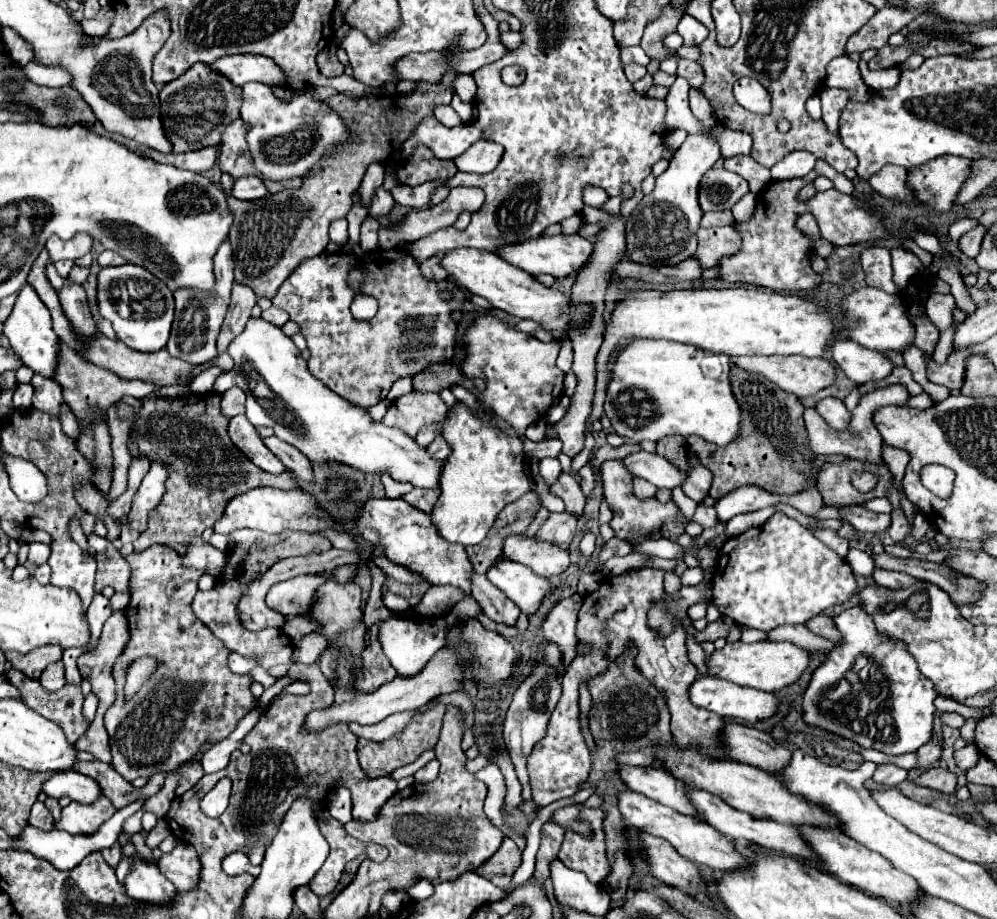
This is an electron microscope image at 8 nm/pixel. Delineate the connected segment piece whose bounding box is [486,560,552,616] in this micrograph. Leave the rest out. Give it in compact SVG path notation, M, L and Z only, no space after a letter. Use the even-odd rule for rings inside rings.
M510 560L496 562L486 572L486 578L496 584L508 598L512 598L528 616L536 614L544 596L552 590L552 582L548 578L542 578L528 566Z

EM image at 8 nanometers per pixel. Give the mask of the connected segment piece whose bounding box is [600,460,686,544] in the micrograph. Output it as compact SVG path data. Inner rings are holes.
M608 460L600 466L602 478L604 478L604 496L606 502L614 514L610 526L616 532L616 538L626 540L632 544L640 543L644 540L641 538L670 538L670 534L678 536L684 532L686 526L686 518L682 522L676 522L676 514L678 514L678 506L674 502L662 504L656 498L646 498L640 500L634 496L632 490L632 474L622 466L620 460Z

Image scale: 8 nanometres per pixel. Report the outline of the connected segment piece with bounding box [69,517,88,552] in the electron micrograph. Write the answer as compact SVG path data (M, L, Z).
M75 517L72 518L72 520L70 521L69 528L70 528L72 538L80 545L82 550L87 552L88 540L81 527L81 521Z

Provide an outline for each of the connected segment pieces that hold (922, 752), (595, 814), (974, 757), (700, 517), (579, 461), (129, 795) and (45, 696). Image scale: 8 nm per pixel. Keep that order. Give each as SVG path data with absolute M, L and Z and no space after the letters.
M930 740L928 744L924 744L924 748L920 748L916 752L916 756L918 756L918 762L916 762L914 768L926 770L926 768L930 768L932 764L936 764L940 760L940 746L934 740Z
M576 804L582 818L588 820L594 828L594 838L584 840L574 832L566 832L558 858L568 864L572 870L580 870L588 876L592 884L602 884L608 876L608 858L606 858L606 842L604 842L604 812L600 808L586 808Z
M964 746L962 750L956 750L956 752L954 752L954 758L956 758L958 768L966 772L966 770L970 770L970 768L974 768L974 766L978 764L980 752L978 752L976 746Z
M700 503L696 508L694 520L696 520L696 523L700 524L703 529L712 528L712 526L718 522L716 510L714 510L714 507L708 507Z
M586 434L586 446L584 446L584 450L576 458L572 458L572 463L570 464L572 471L578 472L588 462L588 458L592 454L592 446L594 446L594 438L592 438L592 434Z
M98 760L96 762L78 762L76 770L82 772L84 776L90 776L92 780L96 780L102 796L106 796L112 802L112 806L116 806L116 810L128 806L130 802L138 800L140 796L150 794L146 788L134 788L130 782L120 778L120 774L116 770L112 770L110 764L104 764Z
M10 668L10 670L6 670L4 672L4 676L16 686L16 688L20 688L20 692L22 692L22 698L24 698L24 704L26 706L30 706L32 710L36 710L38 714L42 714L44 718L48 718L48 720L52 720L52 722L56 722L62 730L64 730L64 734L66 734L66 738L68 738L68 742L70 744L74 744L86 730L88 730L88 726L90 726L90 722L84 718L84 714L82 714L82 702L84 702L84 696L82 696L82 690L80 690L80 686L74 686L74 684L66 684L64 688L60 688L60 690L56 690L56 692L46 692L42 686L40 686L40 682L38 680L32 680L32 678L28 678L24 672L20 672L20 670L16 670L16 668Z

